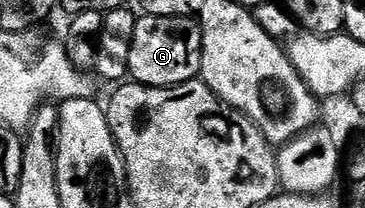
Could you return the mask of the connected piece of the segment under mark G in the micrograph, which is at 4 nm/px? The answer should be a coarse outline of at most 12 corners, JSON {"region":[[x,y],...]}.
{"region":[[141,16],[128,77],[165,89],[199,78],[190,17]]}

